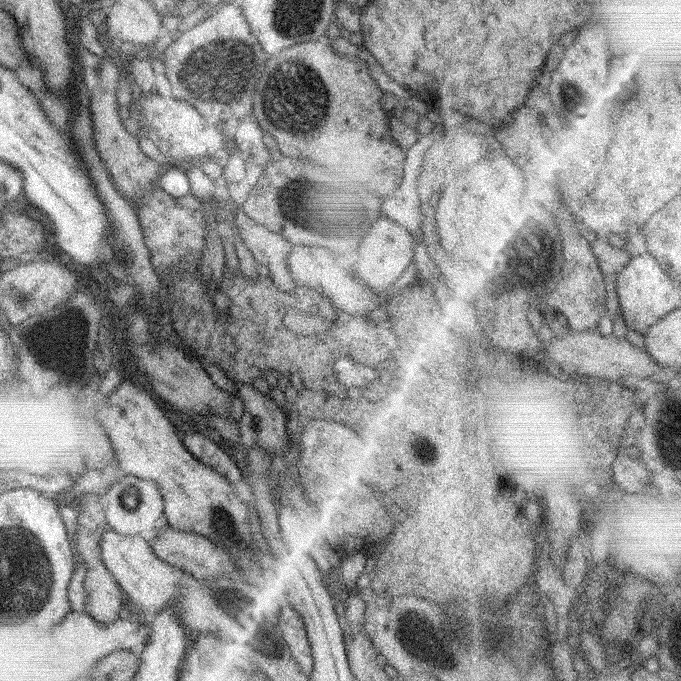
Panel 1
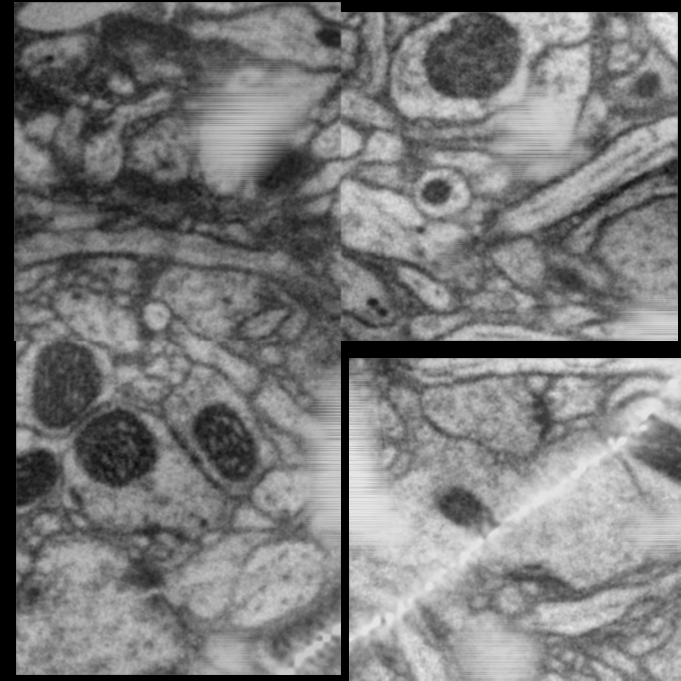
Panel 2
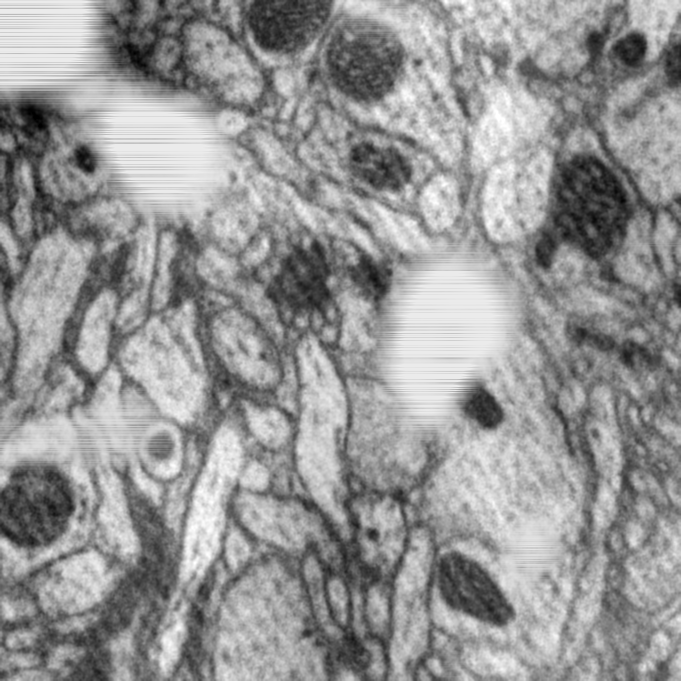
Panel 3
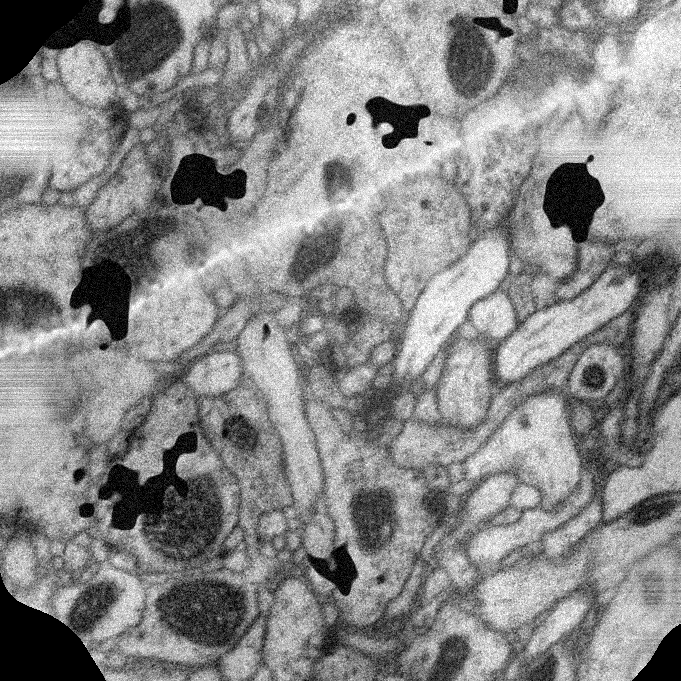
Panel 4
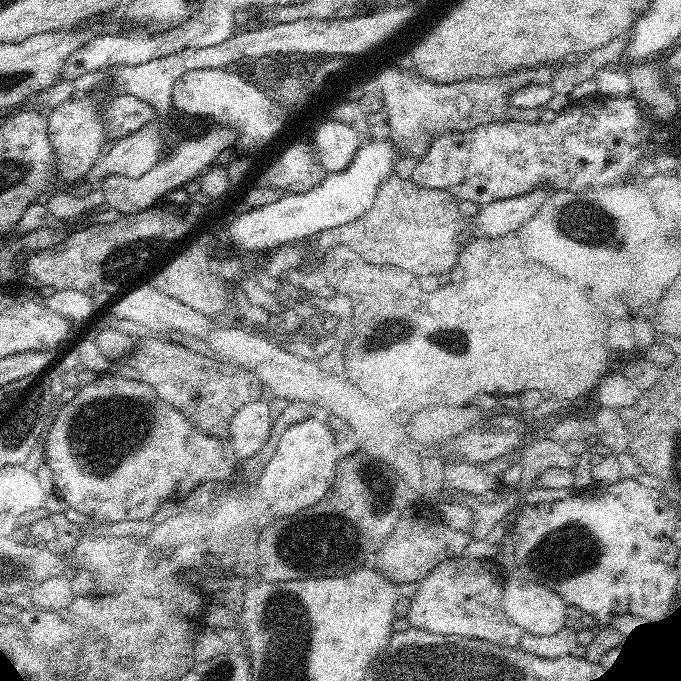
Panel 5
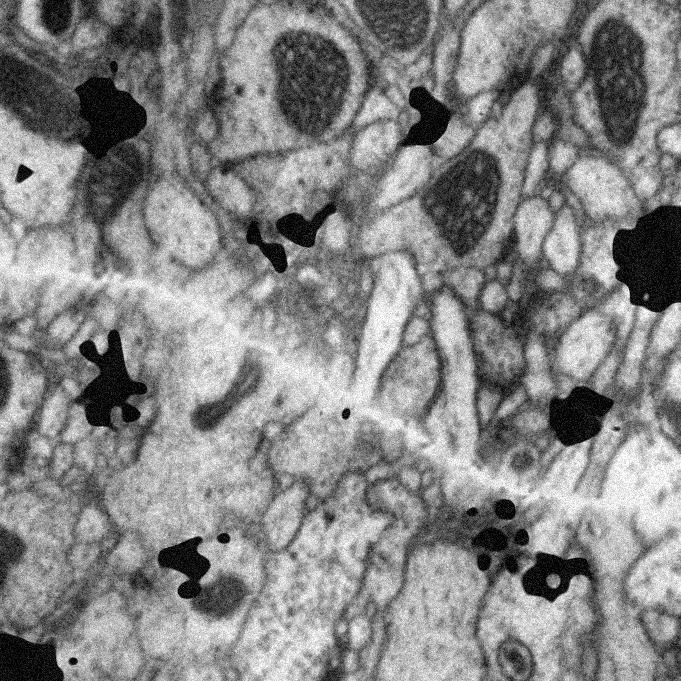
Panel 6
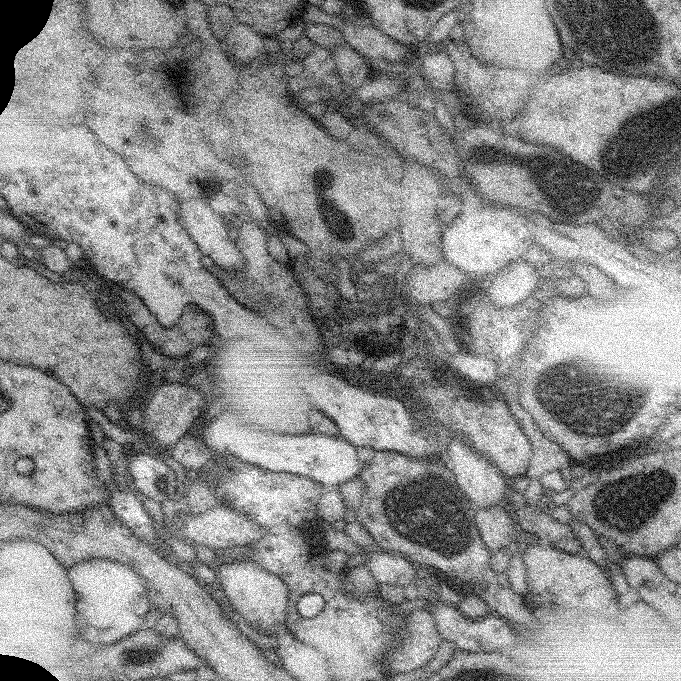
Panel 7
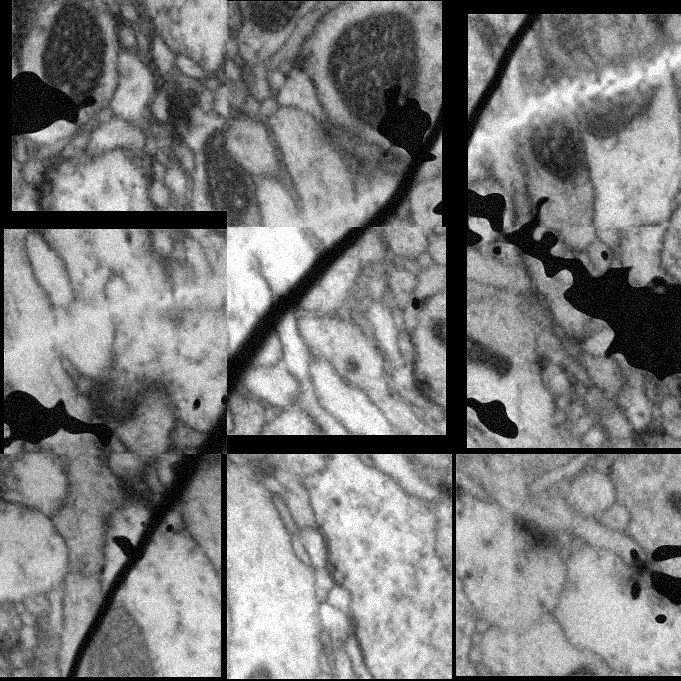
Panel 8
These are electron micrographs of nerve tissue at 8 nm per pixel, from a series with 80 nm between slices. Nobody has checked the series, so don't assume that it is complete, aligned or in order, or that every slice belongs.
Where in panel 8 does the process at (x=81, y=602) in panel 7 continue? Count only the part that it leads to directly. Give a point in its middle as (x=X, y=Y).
(x=30, y=477)

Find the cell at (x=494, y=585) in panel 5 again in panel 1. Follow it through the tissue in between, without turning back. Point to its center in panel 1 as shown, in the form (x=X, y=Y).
(x=645, y=292)

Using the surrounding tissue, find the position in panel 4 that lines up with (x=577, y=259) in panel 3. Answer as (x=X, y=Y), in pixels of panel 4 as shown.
(x=169, y=230)

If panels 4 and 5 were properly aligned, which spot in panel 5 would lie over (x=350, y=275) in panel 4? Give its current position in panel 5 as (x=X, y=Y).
(x=364, y=299)

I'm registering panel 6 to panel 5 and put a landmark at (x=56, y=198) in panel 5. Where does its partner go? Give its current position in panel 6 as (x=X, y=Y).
(x=567, y=162)

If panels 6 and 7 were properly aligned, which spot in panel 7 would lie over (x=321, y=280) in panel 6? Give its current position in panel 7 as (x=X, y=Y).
(x=397, y=349)

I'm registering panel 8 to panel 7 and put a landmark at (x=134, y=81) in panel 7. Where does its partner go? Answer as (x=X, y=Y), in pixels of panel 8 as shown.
(x=532, y=583)

